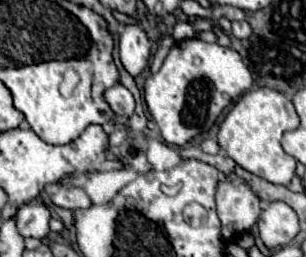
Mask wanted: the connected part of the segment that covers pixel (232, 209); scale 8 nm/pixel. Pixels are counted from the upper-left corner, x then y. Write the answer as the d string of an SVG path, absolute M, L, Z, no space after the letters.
M225 180L217 186L217 214L221 220L221 234L225 240L235 240L251 230L261 214L261 206L257 196L245 188L245 184L237 184L237 180Z

